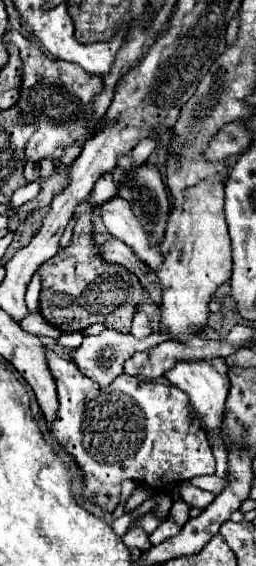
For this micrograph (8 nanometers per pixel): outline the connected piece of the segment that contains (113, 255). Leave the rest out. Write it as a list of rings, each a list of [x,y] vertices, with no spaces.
[[[108,237],[102,245],[100,245],[100,255],[104,257],[104,261],[112,261],[112,263],[120,263],[120,265],[124,265],[128,271],[132,271],[138,279],[140,279],[140,283],[144,285],[144,289],[148,289],[148,293],[150,293],[150,297],[152,297],[152,301],[156,303],[156,305],[160,305],[160,293],[158,293],[158,285],[154,283],[156,279],[154,279],[154,275],[150,273],[150,269],[132,253],[132,249],[128,247],[128,245],[124,245],[120,239],[116,239],[116,237]]]

